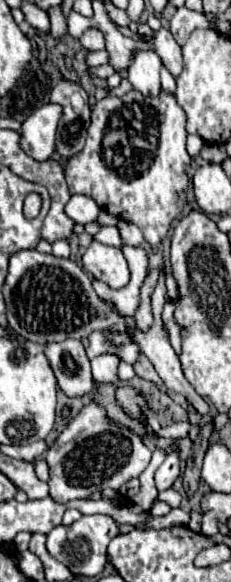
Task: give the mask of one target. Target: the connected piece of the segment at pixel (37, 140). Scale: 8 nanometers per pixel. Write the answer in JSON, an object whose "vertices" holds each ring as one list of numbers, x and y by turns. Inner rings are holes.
{"vertices":[[46,104,22,122,22,128,18,130,22,138,20,146,26,154,30,154,30,158,44,162,54,154,54,140,60,114,62,108,58,104]]}

